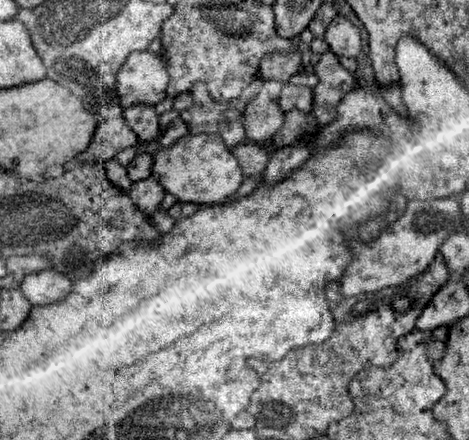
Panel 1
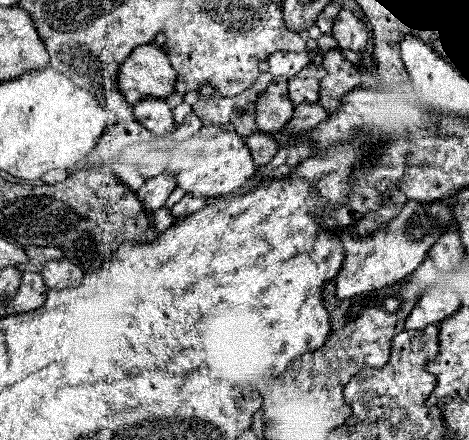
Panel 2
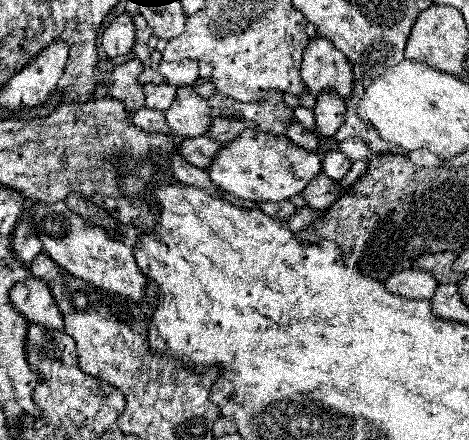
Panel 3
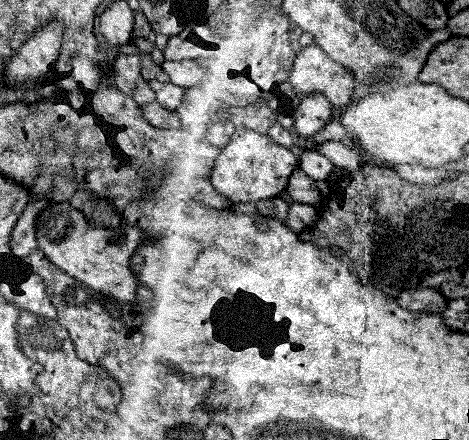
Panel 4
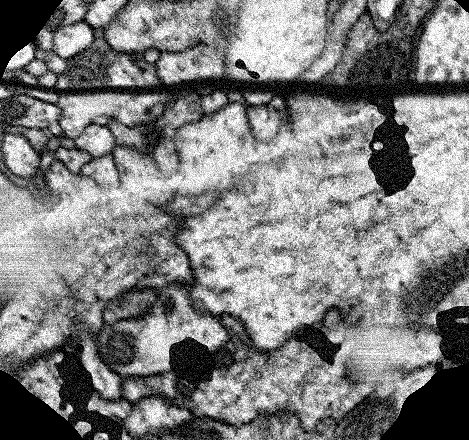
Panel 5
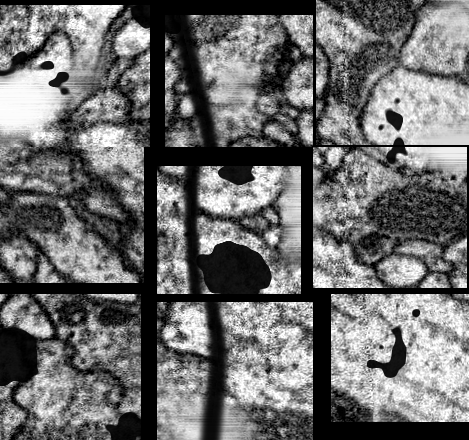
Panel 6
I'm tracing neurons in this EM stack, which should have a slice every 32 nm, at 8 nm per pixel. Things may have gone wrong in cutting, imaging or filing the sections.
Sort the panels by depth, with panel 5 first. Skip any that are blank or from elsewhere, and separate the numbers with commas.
5, 4, 3, 2, 1, 6

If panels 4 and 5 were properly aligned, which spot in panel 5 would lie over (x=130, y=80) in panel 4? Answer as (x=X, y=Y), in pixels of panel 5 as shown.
(x=70, y=189)

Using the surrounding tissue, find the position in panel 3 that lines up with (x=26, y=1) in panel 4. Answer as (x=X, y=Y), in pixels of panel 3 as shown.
(x=29, y=27)

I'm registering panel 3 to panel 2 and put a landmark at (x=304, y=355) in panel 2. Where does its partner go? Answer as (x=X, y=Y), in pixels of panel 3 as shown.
(x=166, y=358)

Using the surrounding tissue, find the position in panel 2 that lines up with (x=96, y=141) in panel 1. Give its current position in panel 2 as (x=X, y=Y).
(x=102, y=142)

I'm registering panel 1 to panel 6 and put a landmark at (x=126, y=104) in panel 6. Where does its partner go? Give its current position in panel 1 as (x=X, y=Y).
(x=345, y=105)

